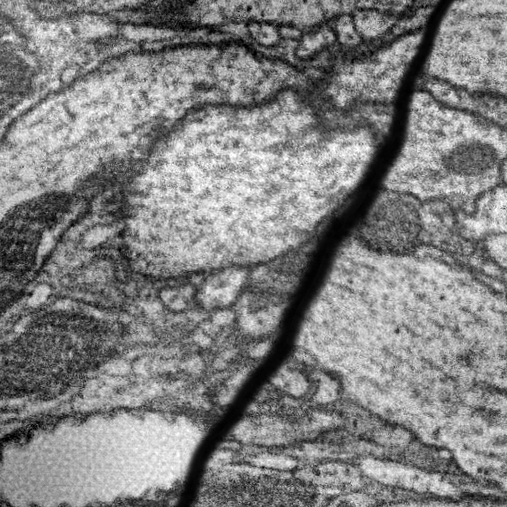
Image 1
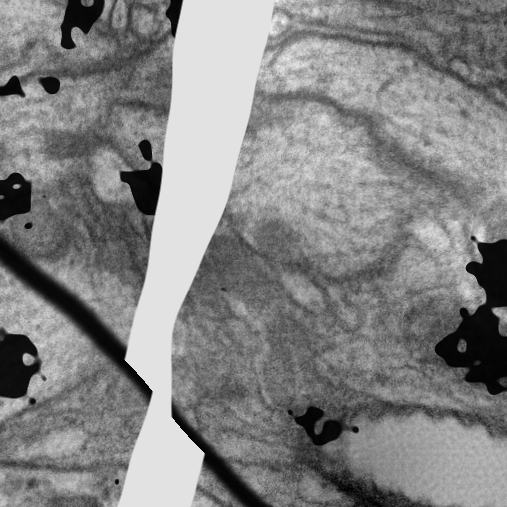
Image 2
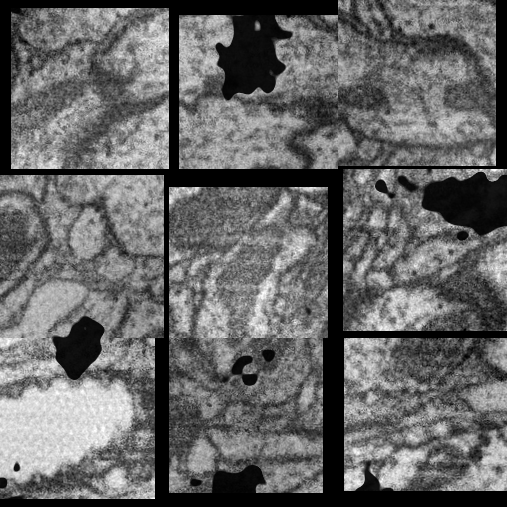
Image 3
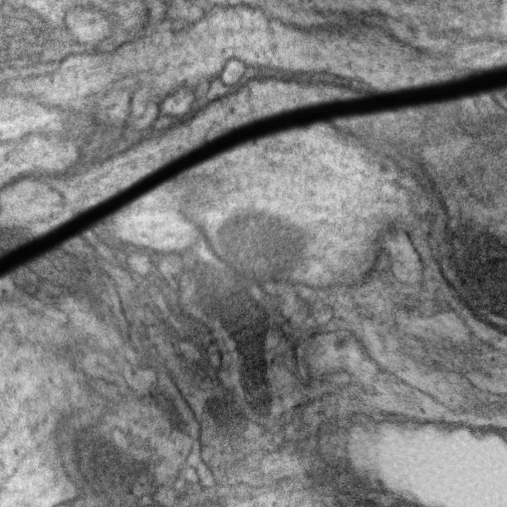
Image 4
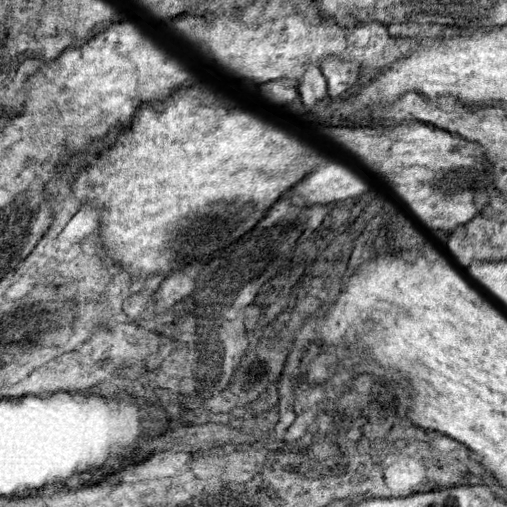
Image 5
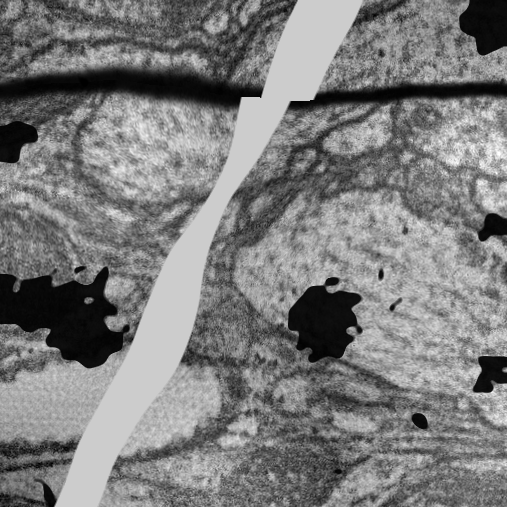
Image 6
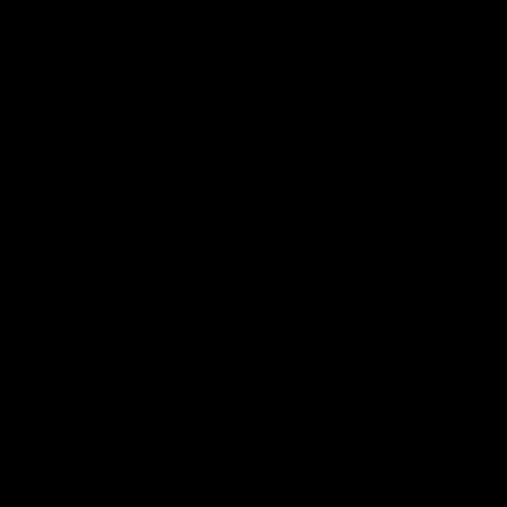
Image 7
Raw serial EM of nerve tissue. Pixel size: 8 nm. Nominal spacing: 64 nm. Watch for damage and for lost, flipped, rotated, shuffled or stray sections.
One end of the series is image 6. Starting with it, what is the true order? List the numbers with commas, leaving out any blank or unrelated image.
6, 1, 2, 5, 4, 3

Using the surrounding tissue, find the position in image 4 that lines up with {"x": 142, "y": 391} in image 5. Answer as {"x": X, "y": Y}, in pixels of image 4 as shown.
{"x": 314, "y": 407}

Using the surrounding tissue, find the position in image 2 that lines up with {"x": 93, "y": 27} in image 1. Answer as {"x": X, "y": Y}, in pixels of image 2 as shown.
{"x": 437, "y": 20}

